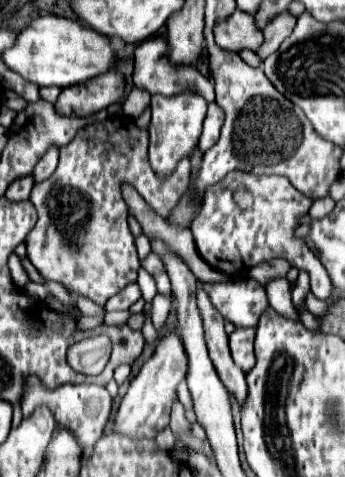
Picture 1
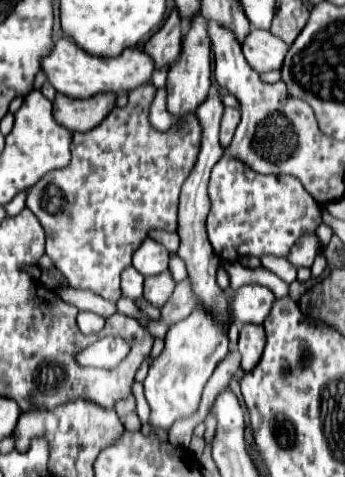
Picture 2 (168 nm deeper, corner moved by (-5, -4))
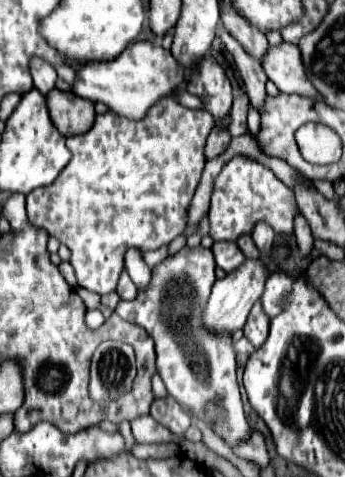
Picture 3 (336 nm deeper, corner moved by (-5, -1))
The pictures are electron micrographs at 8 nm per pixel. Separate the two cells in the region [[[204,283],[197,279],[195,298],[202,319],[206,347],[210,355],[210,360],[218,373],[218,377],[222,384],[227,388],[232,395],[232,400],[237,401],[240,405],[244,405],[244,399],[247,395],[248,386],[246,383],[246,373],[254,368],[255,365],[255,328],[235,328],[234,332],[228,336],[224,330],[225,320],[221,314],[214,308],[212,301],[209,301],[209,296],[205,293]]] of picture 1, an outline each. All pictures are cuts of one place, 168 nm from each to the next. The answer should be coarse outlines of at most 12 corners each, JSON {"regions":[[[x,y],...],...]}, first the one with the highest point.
{"regions":[[[197,279],[195,298],[210,360],[232,400],[244,405],[246,373],[232,359],[225,320]],[[255,328],[229,336],[234,362],[248,373],[255,365]]]}

